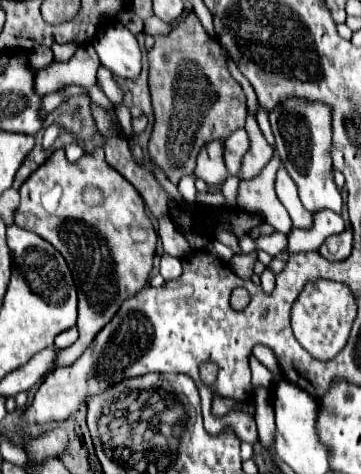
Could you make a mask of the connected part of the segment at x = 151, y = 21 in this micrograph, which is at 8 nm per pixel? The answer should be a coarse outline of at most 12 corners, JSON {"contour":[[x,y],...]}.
{"contour":[[156,16],[144,20],[144,32],[150,36],[168,34],[176,24],[172,26],[162,22]]}

